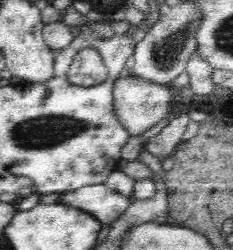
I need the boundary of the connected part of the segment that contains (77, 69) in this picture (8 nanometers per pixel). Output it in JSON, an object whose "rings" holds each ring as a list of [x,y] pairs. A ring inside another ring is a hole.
{"rings":[[[84,44],[76,53],[68,71],[70,83],[80,88],[92,87],[106,81],[108,70],[101,56],[100,46]]]}

